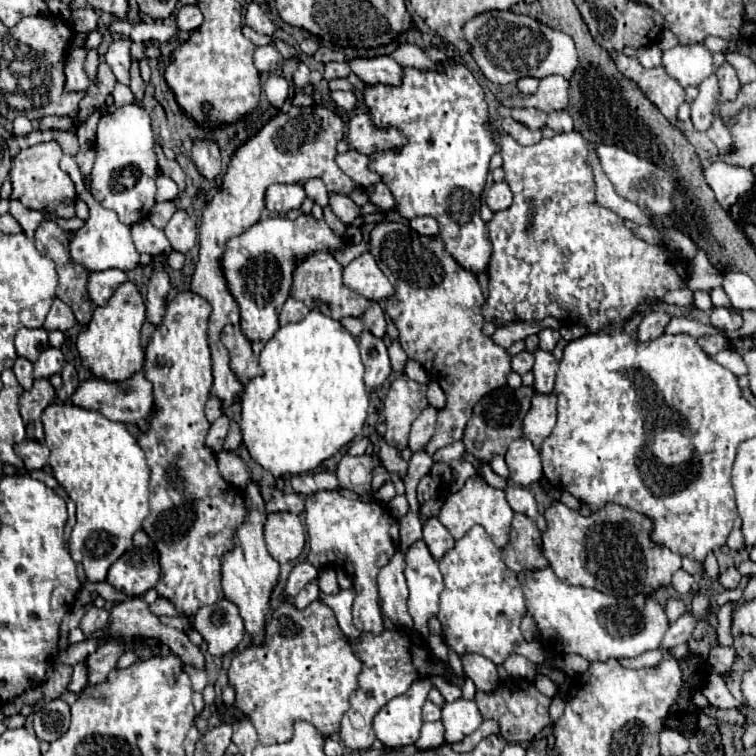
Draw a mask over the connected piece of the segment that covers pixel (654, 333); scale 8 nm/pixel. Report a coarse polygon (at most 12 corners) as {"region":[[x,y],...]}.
{"region":[[653,310],[643,316],[637,338],[655,340],[671,320],[669,312]]}

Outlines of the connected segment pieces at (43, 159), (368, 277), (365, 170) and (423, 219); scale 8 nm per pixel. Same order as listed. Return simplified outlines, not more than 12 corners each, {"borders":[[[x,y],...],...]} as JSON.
{"borders":[[[57,142],[21,150],[13,200],[75,216],[75,186],[59,168]],[[363,252],[343,270],[343,282],[367,300],[385,300],[393,286]],[[349,150],[337,164],[359,186],[381,182],[369,168],[371,158]],[[431,216],[411,220],[421,236],[437,236],[439,224]]]}

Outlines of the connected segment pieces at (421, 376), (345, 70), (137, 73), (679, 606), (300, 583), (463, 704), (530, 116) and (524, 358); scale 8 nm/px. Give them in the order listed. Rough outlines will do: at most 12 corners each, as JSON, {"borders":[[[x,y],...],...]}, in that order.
{"borders":[[[411,360],[405,362],[403,372],[409,378],[427,384],[427,372],[421,364]],[[327,62],[325,80],[347,78],[351,68],[347,62]],[[139,60],[131,64],[131,92],[143,104],[145,84],[141,80]],[[671,598],[665,611],[673,623],[685,613],[686,605],[680,599]],[[309,562],[297,564],[289,574],[285,596],[295,598],[317,580],[319,570]],[[473,700],[443,706],[445,744],[457,744],[483,722]],[[499,106],[501,117],[513,116],[531,130],[541,130],[547,114],[535,108],[509,110]],[[533,354],[513,356],[511,368],[521,376],[531,372]]]}

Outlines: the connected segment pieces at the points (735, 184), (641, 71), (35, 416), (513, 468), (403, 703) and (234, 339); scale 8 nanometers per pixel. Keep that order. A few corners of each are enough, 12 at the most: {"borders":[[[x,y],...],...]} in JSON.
{"borders":[[[723,162],[705,168],[715,200],[729,210],[753,188],[747,168]],[[617,54],[623,76],[667,120],[677,118],[685,90],[661,66],[647,70],[637,58]],[[47,378],[19,398],[27,438],[43,442],[41,414],[55,402]],[[519,438],[511,442],[505,462],[519,486],[541,480],[537,448]],[[421,678],[373,720],[387,748],[415,744],[433,688]],[[227,324],[221,342],[241,384],[261,374],[259,358],[239,326]]]}

